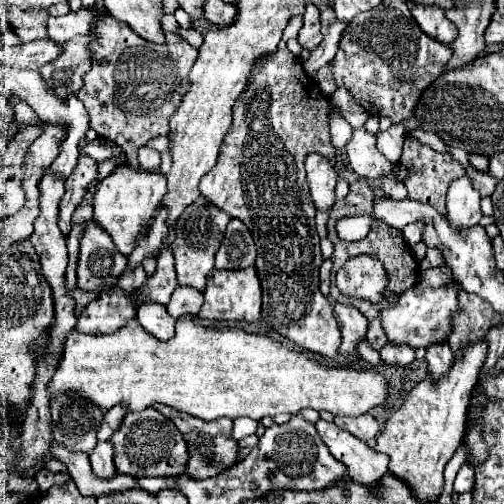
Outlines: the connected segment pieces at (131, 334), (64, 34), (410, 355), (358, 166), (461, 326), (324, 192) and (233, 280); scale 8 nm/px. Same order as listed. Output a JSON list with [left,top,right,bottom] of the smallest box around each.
[[48,319,390,421],[48,3,106,43],[380,343,414,365],[346,127,394,181],[448,289,500,353],[306,153,340,211],[198,267,260,323]]

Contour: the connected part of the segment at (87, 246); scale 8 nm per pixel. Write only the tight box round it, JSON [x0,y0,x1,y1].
[78,219,126,297]

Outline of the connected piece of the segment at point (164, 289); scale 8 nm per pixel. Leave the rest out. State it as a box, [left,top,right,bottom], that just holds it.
[140,249,178,305]

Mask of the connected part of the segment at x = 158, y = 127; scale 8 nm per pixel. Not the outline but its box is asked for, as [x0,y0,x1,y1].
[78,15,198,165]

